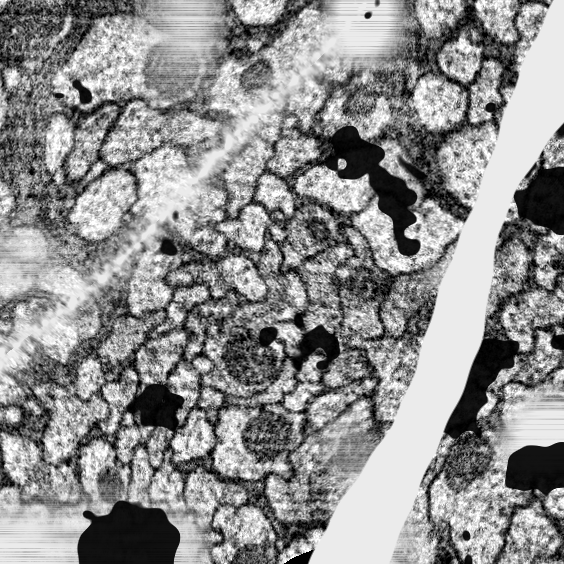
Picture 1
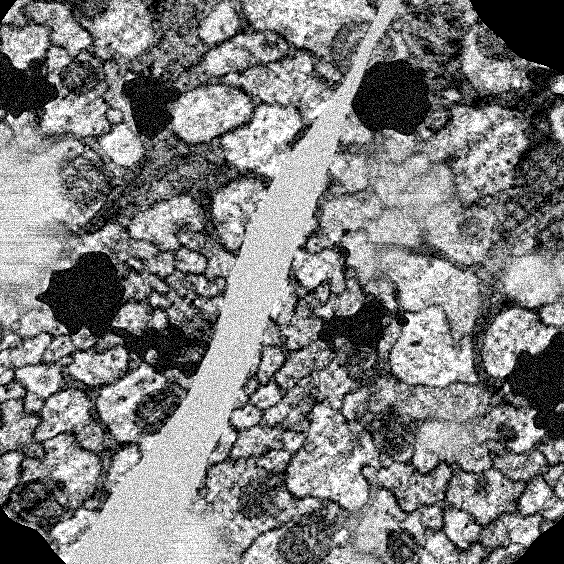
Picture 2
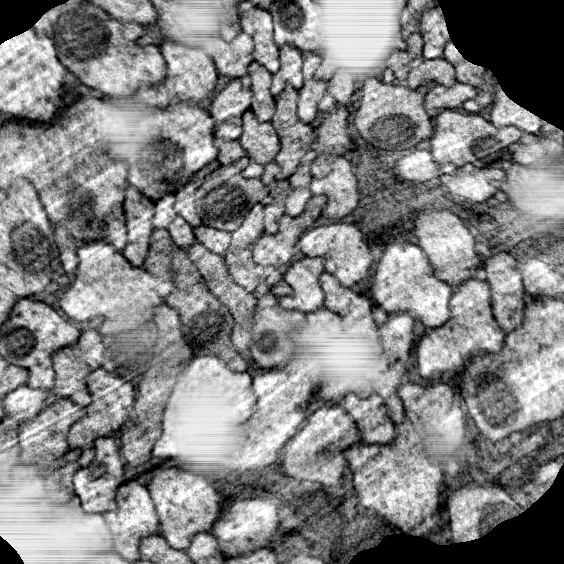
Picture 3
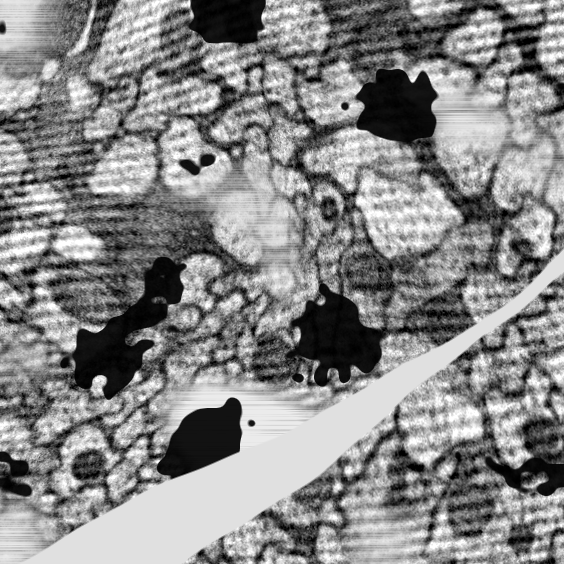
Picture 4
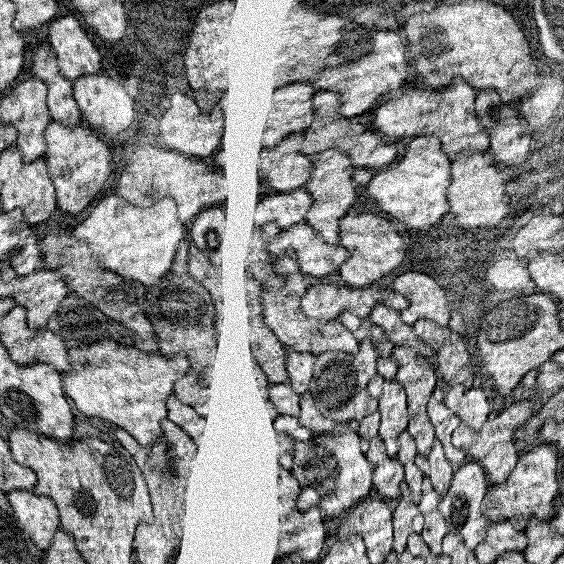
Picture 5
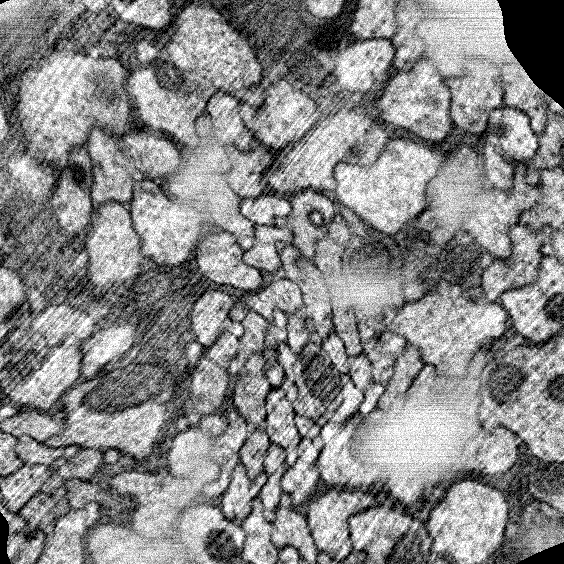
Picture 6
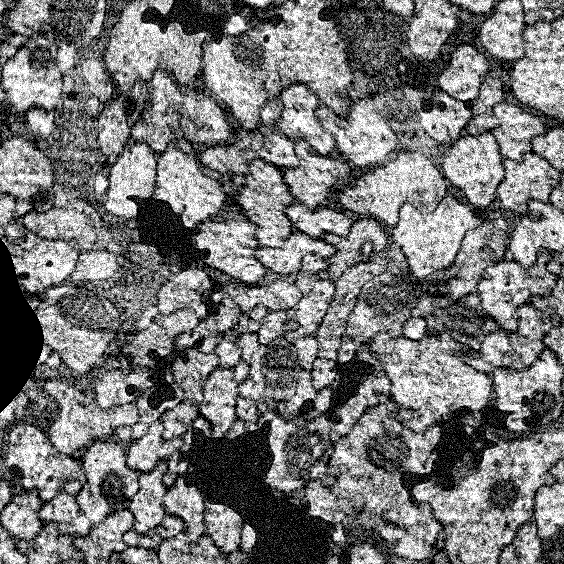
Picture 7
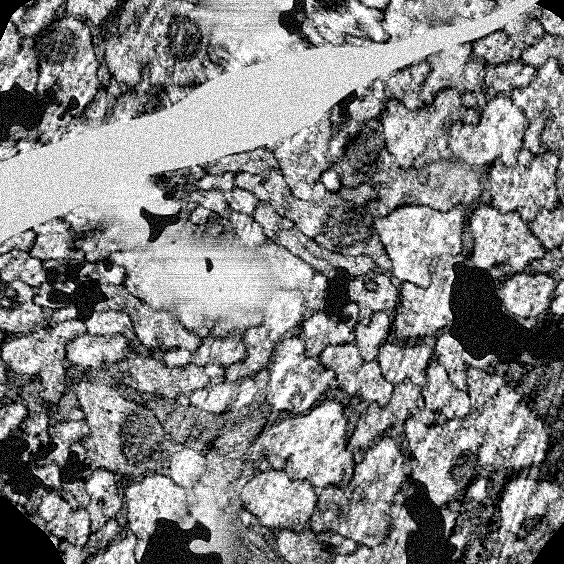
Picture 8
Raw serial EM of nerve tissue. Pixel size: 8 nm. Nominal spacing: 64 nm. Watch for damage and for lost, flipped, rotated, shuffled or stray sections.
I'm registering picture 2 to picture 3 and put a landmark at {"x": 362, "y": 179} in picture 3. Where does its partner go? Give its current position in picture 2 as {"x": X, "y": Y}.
{"x": 153, "y": 196}

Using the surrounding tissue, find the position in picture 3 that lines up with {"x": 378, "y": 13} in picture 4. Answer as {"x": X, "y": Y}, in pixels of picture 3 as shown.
{"x": 338, "y": 541}

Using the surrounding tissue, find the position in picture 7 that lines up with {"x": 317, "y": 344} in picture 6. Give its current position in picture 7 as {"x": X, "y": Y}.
{"x": 290, "y": 341}

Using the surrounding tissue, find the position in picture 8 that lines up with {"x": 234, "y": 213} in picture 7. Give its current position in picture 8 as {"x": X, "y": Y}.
{"x": 332, "y": 389}

